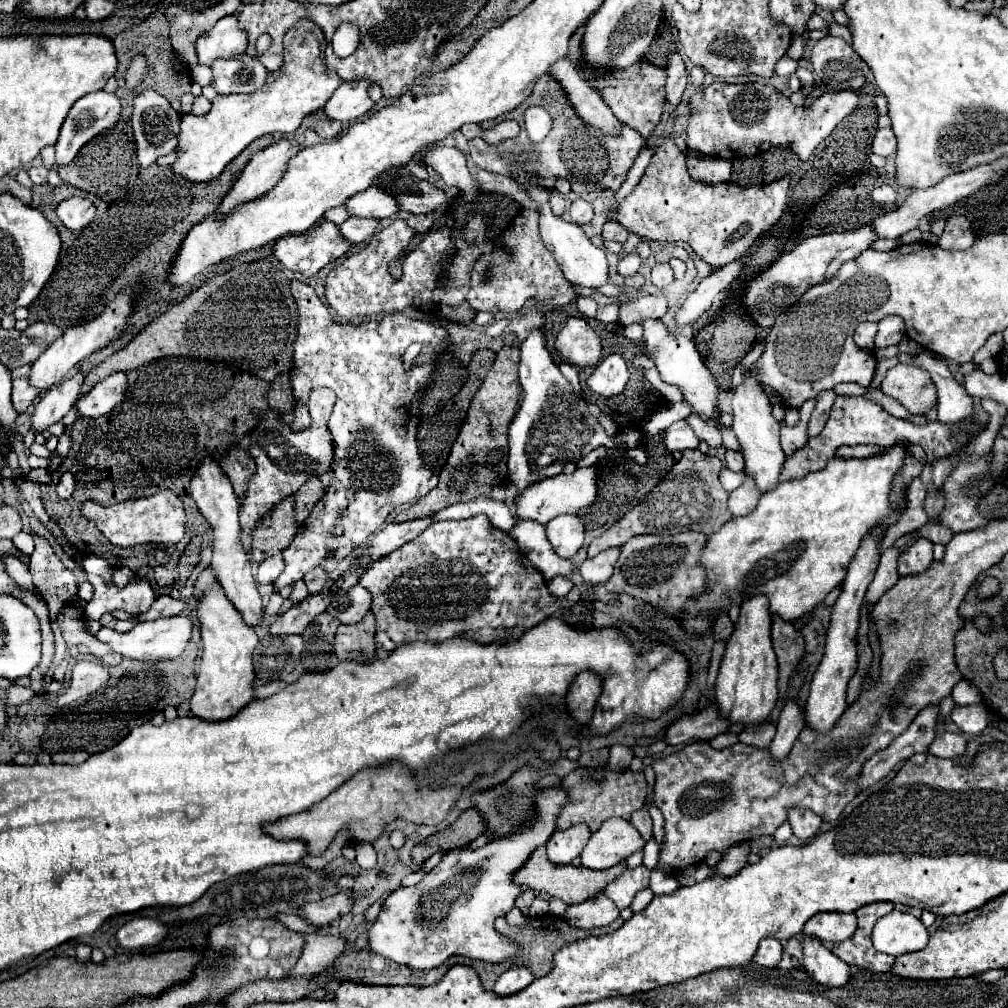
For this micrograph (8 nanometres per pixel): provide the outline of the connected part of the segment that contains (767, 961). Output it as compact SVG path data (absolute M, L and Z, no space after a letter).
M764 938L758 946L758 952L754 954L754 962L764 968L778 966L780 958L782 958L782 944L776 938Z

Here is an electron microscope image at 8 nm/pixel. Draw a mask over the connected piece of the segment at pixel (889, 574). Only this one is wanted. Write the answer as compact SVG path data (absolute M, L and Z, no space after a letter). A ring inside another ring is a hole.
M886 548L880 558L880 566L876 570L876 576L866 592L866 606L868 608L872 608L872 604L876 604L880 600L880 596L884 592L888 592L888 588L892 588L896 584L896 580L900 578L900 574L896 570L896 562L898 562L898 550Z

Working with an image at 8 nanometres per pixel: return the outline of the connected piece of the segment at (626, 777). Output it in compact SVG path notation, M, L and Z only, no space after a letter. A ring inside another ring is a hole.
M576 768L574 772L570 772L566 776L566 788L570 794L568 804L562 808L560 816L558 816L558 828L570 828L574 824L588 824L592 832L596 832L602 822L606 822L608 818L624 818L630 820L634 810L640 810L644 806L646 800L646 778L642 772L608 772L606 778L602 782L592 782L588 780L586 772L582 768Z

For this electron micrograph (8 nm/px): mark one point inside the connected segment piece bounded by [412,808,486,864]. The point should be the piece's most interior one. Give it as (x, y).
(470, 825)

